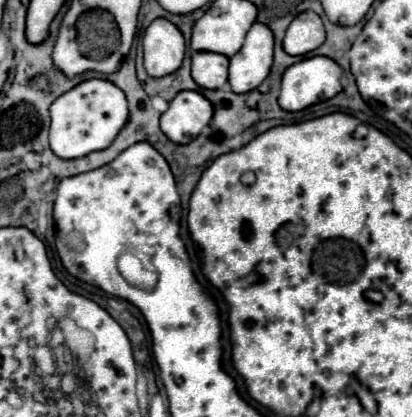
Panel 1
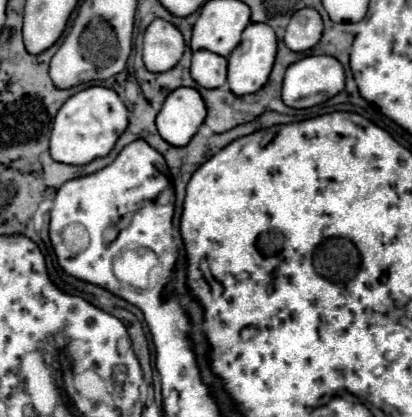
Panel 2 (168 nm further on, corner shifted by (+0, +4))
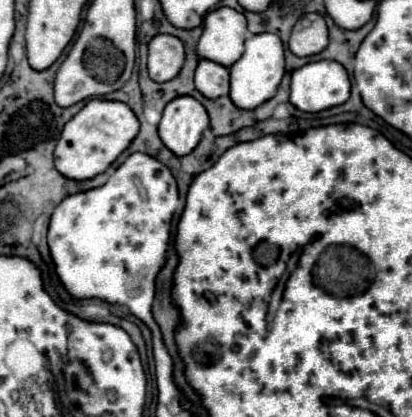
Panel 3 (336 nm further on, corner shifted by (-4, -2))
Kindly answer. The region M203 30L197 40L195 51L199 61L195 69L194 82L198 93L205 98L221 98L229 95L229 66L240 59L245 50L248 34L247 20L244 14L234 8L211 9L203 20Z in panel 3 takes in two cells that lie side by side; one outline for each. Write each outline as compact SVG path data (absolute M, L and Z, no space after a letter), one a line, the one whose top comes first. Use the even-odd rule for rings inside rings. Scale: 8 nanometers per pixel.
M234 8L211 9L203 20L203 30L195 51L199 59L232 66L245 50L248 34L244 14Z
M199 59L195 69L194 82L198 93L205 98L221 98L229 95L229 68Z

